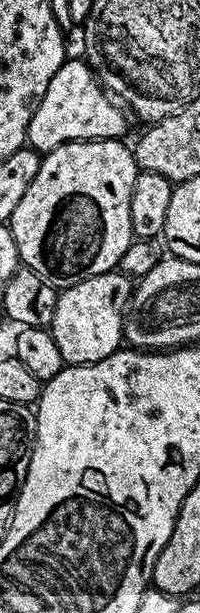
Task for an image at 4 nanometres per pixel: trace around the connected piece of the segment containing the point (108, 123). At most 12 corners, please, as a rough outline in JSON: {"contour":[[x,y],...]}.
{"contour":[[70,57],[33,107],[38,152],[117,140],[126,111]]}

